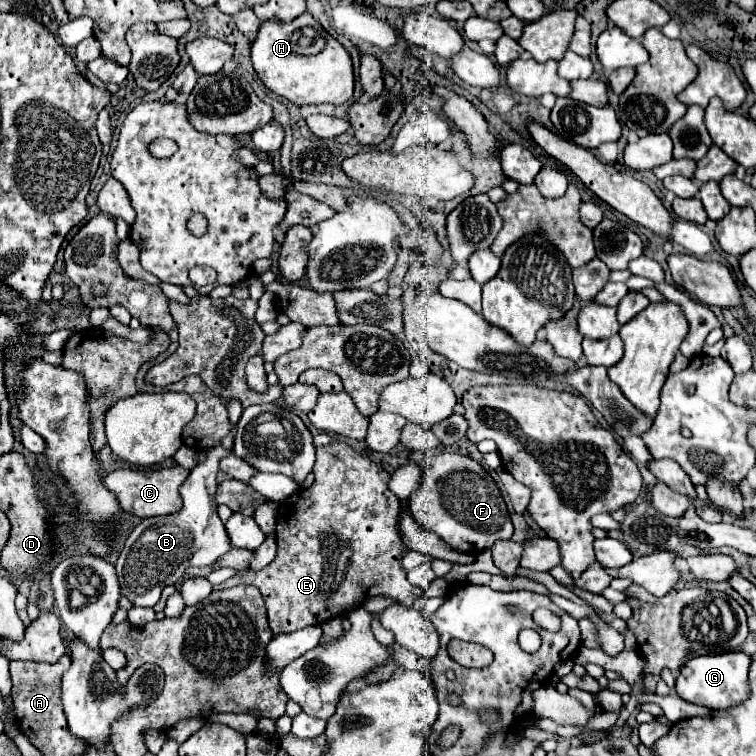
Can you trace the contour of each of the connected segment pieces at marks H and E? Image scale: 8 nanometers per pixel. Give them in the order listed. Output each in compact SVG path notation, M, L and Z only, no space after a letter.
M309 13L291 23L265 21L251 45L253 69L263 85L275 95L303 107L333 103L341 105L353 97L353 63L349 53Z
M333 441L327 447L316 448L313 467L315 483L311 489L301 489L277 509L277 555L261 571L245 570L235 573L231 579L215 589L235 587L235 585L255 585L267 605L269 627L273 635L297 631L309 625L321 625L341 613L347 613L371 597L389 597L403 607L413 607L413 603L423 595L423 589L407 581L401 569L401 557L407 553L399 541L399 497L389 491L387 483L391 475L373 463L369 457L359 455L347 443Z

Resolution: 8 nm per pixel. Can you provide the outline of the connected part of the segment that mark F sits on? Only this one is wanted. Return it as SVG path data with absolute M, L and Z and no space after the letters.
M441 453L427 457L419 467L423 479L407 499L409 511L419 525L433 531L451 549L469 555L491 549L497 539L511 539L513 525L505 501L493 477L477 461L457 453Z

